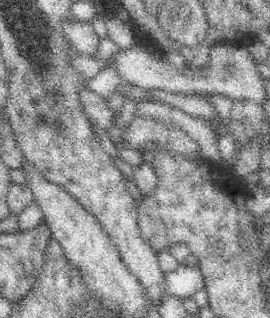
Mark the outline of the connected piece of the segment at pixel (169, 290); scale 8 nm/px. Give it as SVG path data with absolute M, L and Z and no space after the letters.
M178 263L178 267L170 273L164 274L162 288L168 296L180 299L192 298L198 290L205 287L199 267Z

